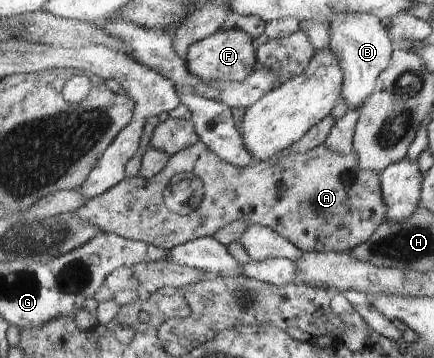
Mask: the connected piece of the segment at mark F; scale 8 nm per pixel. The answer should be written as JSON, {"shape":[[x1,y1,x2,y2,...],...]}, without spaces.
{"shape":[[239,28,220,29,216,34,193,44,190,47,189,68,195,76,204,82,213,83,216,81,238,81,245,82,260,66,259,56,254,37,245,30]]}

